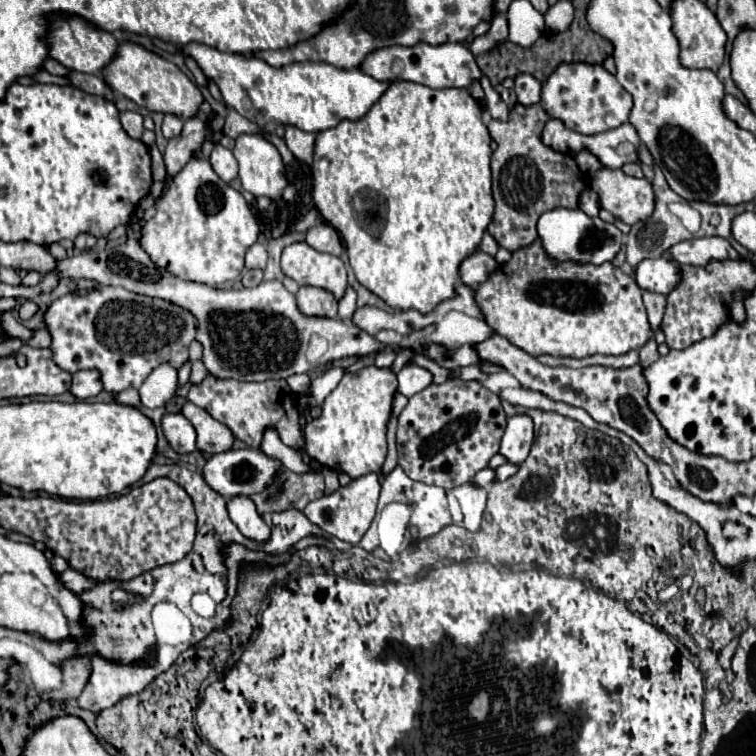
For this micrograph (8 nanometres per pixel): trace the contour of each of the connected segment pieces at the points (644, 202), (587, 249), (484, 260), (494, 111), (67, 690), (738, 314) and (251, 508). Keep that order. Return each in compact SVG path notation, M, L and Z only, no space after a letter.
M601 169L589 179L589 187L599 195L601 209L607 209L609 213L613 213L617 219L621 219L627 225L645 221L647 217L651 217L651 213L655 209L653 185L645 177L643 179L629 177L621 169Z
M559 207L559 209L547 211L541 215L537 223L537 231L539 231L539 237L543 239L545 251L557 261L573 259L579 263L601 265L605 261L611 261L623 243L623 233L615 225L601 221L599 217L589 217L581 209Z
M475 251L471 257L465 257L459 265L459 279L469 285L469 287L477 287L479 283L487 281L487 277L495 271L497 261L483 253L483 251Z
M483 75L481 79L481 87L483 87L483 91L485 91L485 99L487 99L487 111L489 111L489 115L493 117L493 119L499 119L499 121L507 121L509 119L509 109L507 109L507 105L503 103L503 99L499 97L499 93L491 87L491 83L489 83L489 79Z
M69 657L59 663L63 673L63 685L55 689L55 693L43 693L45 699L77 699L91 675L91 657Z
M738 290L733 293L733 305L731 305L731 318L737 323L745 321L745 307L743 304L743 292Z
M231 497L227 499L227 513L229 519L239 527L239 531L253 539L253 541L267 541L269 539L269 527L261 519L261 515L255 509L255 503L249 497Z

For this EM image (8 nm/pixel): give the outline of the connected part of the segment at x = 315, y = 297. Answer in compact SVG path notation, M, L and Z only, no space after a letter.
M301 287L297 291L297 303L299 309L305 315L317 315L317 317L337 317L337 301L333 293L327 293L319 287Z

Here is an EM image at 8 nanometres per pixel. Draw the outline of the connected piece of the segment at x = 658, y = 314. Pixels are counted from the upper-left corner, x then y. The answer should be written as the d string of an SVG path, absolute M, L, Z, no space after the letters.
M643 291L643 305L647 309L647 317L649 317L649 325L655 331L659 331L659 325L661 325L661 319L663 319L663 313L665 313L665 305L667 305L667 299L659 293L651 293L651 291Z

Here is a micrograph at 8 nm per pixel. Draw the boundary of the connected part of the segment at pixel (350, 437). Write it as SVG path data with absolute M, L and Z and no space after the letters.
M369 365L357 373L345 373L341 383L327 395L321 415L305 427L305 453L321 465L347 473L353 479L381 471L387 455L385 431L395 391L397 377L391 367L379 369Z

